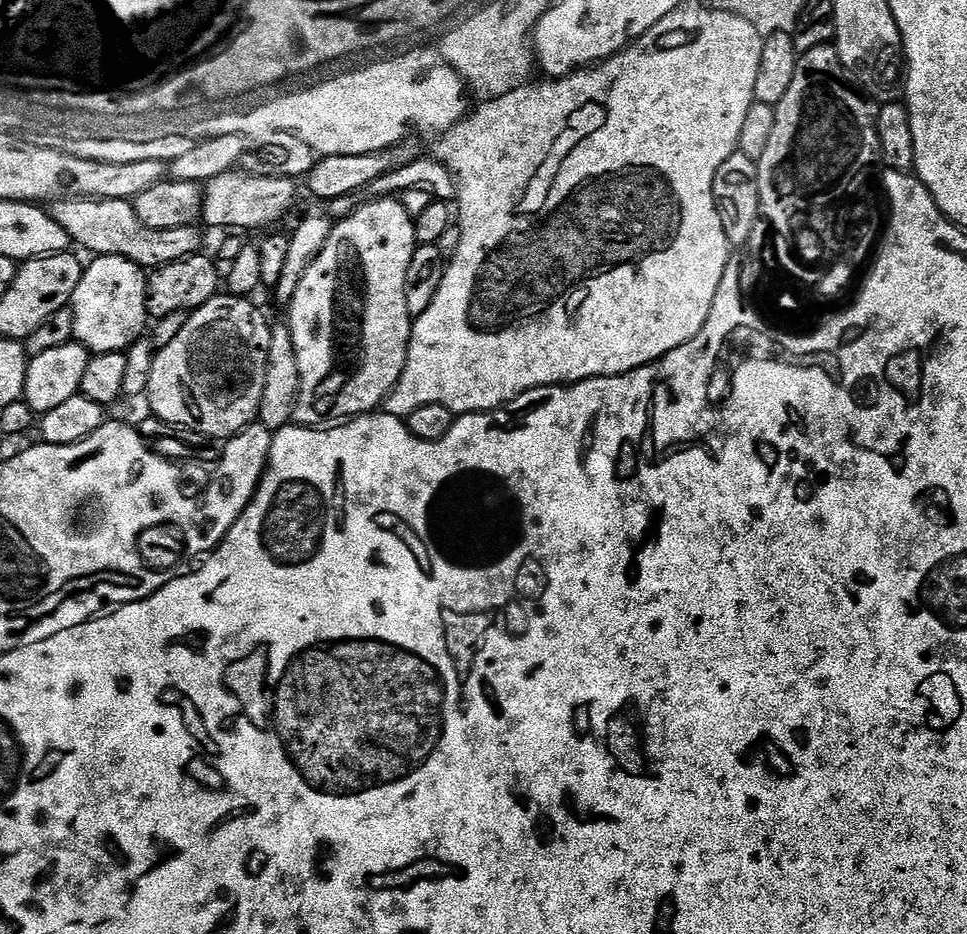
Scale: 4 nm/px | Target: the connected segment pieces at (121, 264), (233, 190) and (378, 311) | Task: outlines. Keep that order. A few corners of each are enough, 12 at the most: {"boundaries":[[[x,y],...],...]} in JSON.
{"boundaries":[[[97,256],[72,295],[74,337],[124,352],[149,323],[148,276]],[[222,173],[203,185],[203,223],[266,228],[296,180]],[[399,199],[333,227],[287,305],[297,425],[375,412],[406,366]]]}

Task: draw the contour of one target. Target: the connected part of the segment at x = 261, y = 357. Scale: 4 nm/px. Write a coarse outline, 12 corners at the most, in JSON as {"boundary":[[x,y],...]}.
{"boundary":[[218,294],[159,349],[151,415],[197,437],[260,415],[270,320]]}

